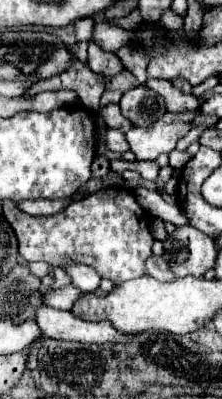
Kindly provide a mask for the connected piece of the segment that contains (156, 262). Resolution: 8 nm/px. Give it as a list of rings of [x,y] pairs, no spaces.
[[[152,255],[148,261],[146,261],[146,273],[160,279],[160,281],[166,281],[166,279],[174,279],[174,273],[168,269],[168,263],[162,259],[162,257],[156,257]]]

